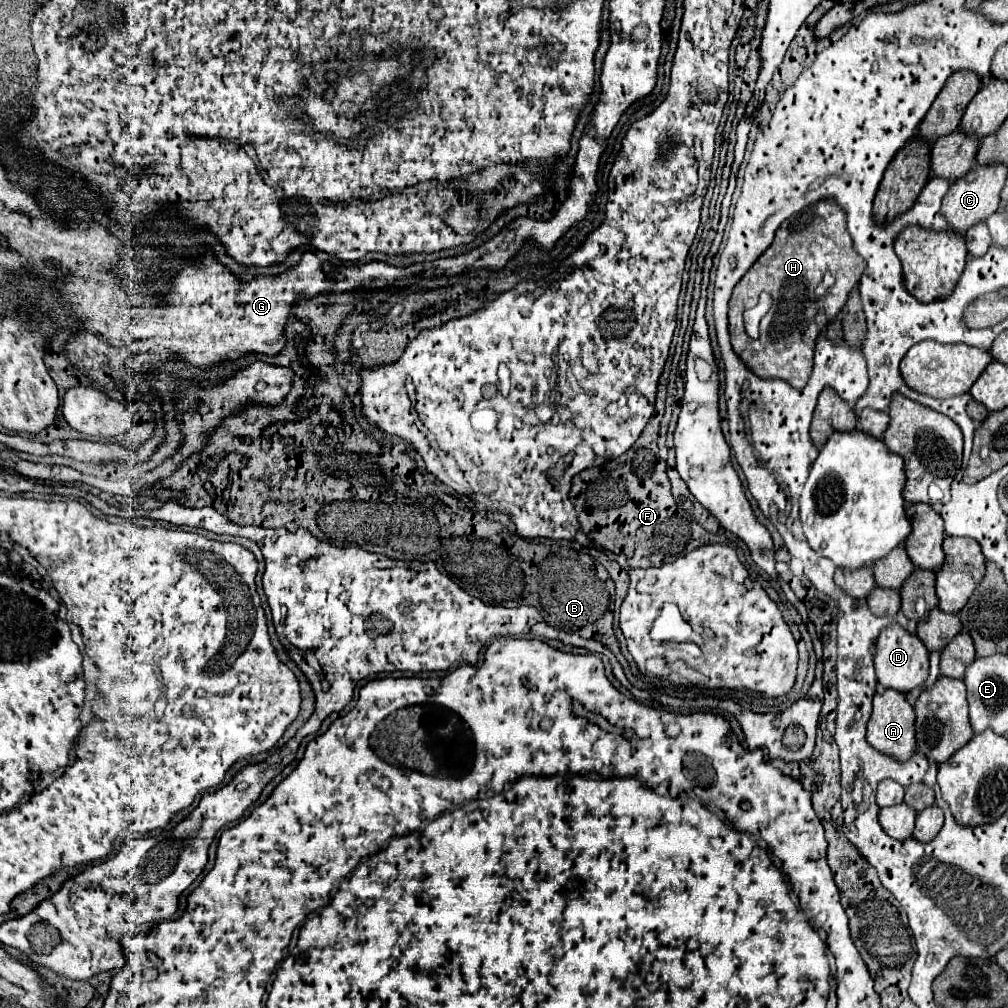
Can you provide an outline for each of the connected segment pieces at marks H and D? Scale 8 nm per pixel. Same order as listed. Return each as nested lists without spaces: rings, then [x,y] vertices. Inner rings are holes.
[[[819,200],[799,214],[793,214],[783,222],[773,244],[759,256],[733,290],[729,302],[729,332],[733,350],[761,378],[783,378],[801,390],[813,368],[813,348],[821,328],[839,314],[849,292],[859,284],[863,270],[865,262],[853,248],[845,212],[835,200]],[[825,270],[831,270],[837,280],[837,296],[833,298],[815,296],[815,288]],[[761,292],[769,292],[773,296],[773,306],[767,320],[761,324],[761,338],[753,340],[745,332],[743,312],[747,306],[757,304]]]
[[[891,624],[879,634],[875,642],[875,670],[881,686],[899,692],[909,692],[911,688],[923,686],[929,674],[929,650],[915,634],[909,634],[899,624]]]

